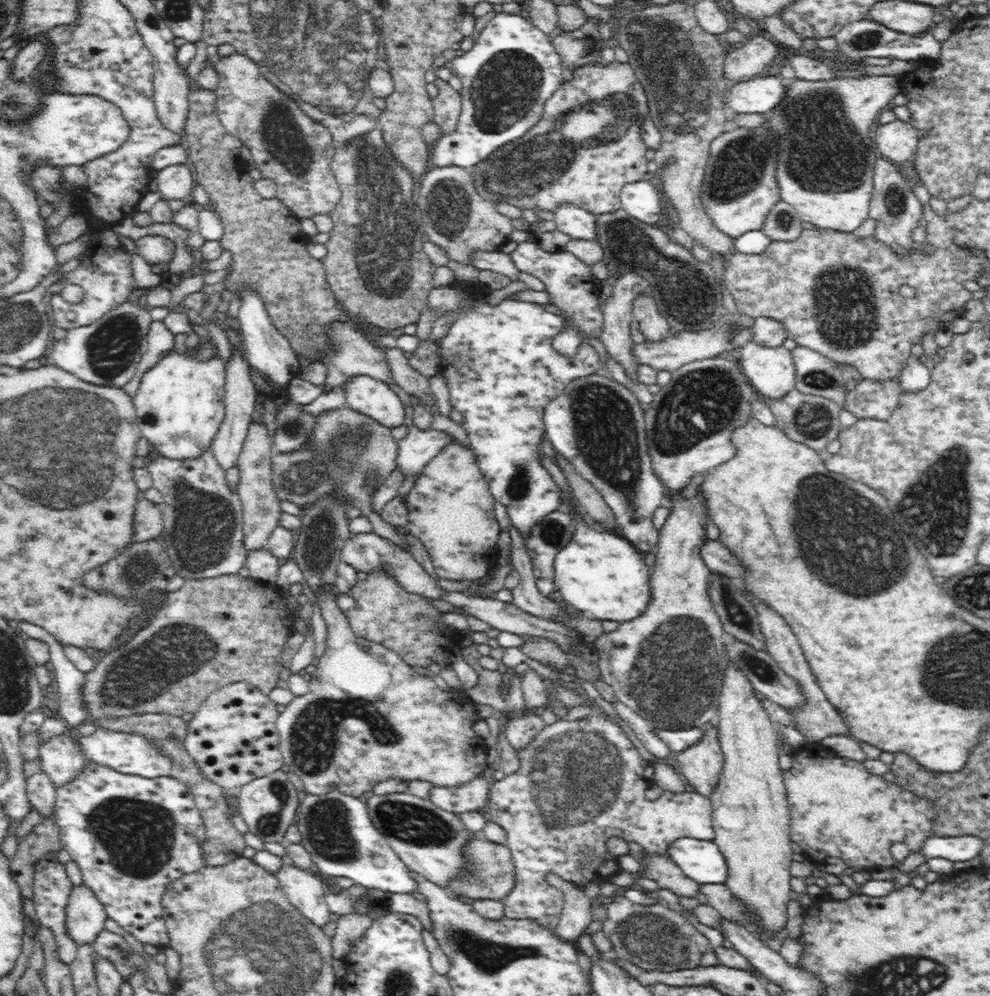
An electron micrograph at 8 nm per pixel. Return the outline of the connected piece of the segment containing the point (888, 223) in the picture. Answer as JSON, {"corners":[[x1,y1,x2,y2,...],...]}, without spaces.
{"corners":[[878,156,874,164,873,170,873,190,869,204,869,217,876,220,877,225,874,230,874,235,878,235,878,241,886,245,886,247,895,248,898,253,902,254,910,247,914,247,912,240,912,232,914,228,919,226,918,222,922,218,922,205,914,195,912,187,913,178,908,180,900,175,900,170,897,170,898,164]]}

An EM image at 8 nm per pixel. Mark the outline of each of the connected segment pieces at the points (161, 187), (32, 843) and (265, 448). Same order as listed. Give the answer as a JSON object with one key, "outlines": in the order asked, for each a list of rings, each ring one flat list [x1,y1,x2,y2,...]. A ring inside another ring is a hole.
{"outlines":[[[174,164,174,166,166,166,164,170,156,172,154,179,154,189,161,194,160,199,184,200,192,196,193,173,187,164]],[[44,817,31,832,19,841,16,855,10,860,10,871,23,898,33,900,34,873,44,854,57,854,61,849,56,817]],[[251,420,249,424,248,434,242,445,237,460,240,478,237,484,237,494,242,503,242,518,243,518,243,550,247,554,254,550,265,548,266,541,274,528,279,525,279,518,282,514,280,509,280,500,273,489,272,475,273,466,272,458,275,453,273,437,268,435,268,428,262,421]]]}

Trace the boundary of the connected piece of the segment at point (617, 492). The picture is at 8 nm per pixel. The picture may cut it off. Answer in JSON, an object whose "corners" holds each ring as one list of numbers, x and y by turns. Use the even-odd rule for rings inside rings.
{"corners":[[592,374,570,382,562,394,553,398,545,406,543,421,546,425,547,440,552,443,557,452,568,459,580,476,594,485,614,512,615,521,619,526,618,536,626,536,626,539,642,552,652,552,656,550,656,544,660,544,660,536,652,524,652,514,656,506,666,504,664,492,668,489,656,480,654,469,651,468,645,418,640,403,628,387,608,376]]}

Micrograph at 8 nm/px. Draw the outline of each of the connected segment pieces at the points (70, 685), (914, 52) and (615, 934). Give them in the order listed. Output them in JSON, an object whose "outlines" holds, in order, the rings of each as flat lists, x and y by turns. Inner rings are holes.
{"outlines":[[[20,621,19,630,23,636,42,641,50,649,52,678,58,682,59,714,69,724,68,736,79,744,78,726,88,720,87,708,83,703,83,673,66,658,63,646,42,627]],[[870,18,850,21,850,24,842,27,835,36,837,48,844,56,859,60,862,57,875,56,878,58,888,58,893,56,900,60,915,60,922,63,933,63,941,56,941,46,938,40,928,32,925,36,907,35,906,33,896,33,893,30,880,25]],[[615,897,609,906,608,918,604,920,602,930,613,945,613,958,626,959,646,970,672,972,693,969,699,966,702,954,709,950,706,936,696,930,682,913,672,910,666,904,640,905,626,897]]]}

